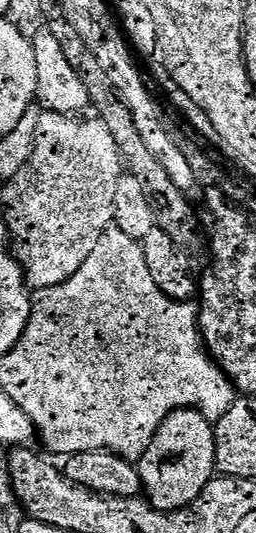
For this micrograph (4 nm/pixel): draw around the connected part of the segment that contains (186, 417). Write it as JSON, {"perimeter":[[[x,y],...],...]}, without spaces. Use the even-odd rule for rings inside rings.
{"perimeter":[[[193,408],[175,411],[163,420],[151,444],[141,453],[136,468],[150,506],[158,507],[159,498],[163,498],[161,506],[164,511],[181,510],[190,506],[201,495],[205,485],[213,481],[217,464],[213,426],[199,413]]]}

